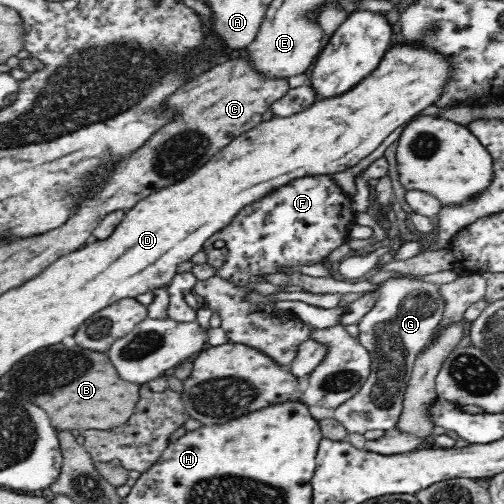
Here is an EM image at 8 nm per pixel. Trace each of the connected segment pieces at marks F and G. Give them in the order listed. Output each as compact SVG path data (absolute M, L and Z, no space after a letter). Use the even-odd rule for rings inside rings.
M311 174L293 178L287 183L270 190L270 194L264 194L264 198L247 204L226 226L206 239L201 250L216 276L232 286L252 291L254 284L268 282L268 276L280 274L284 268L325 263L329 254L338 250L346 240L350 240L350 228L356 223L358 212L352 207L354 197L338 186L333 174Z
M399 275L387 278L375 288L374 306L357 324L357 339L370 355L370 372L360 391L335 412L335 420L349 433L397 428L404 411L406 387L416 357L426 348L446 312L441 284Z

